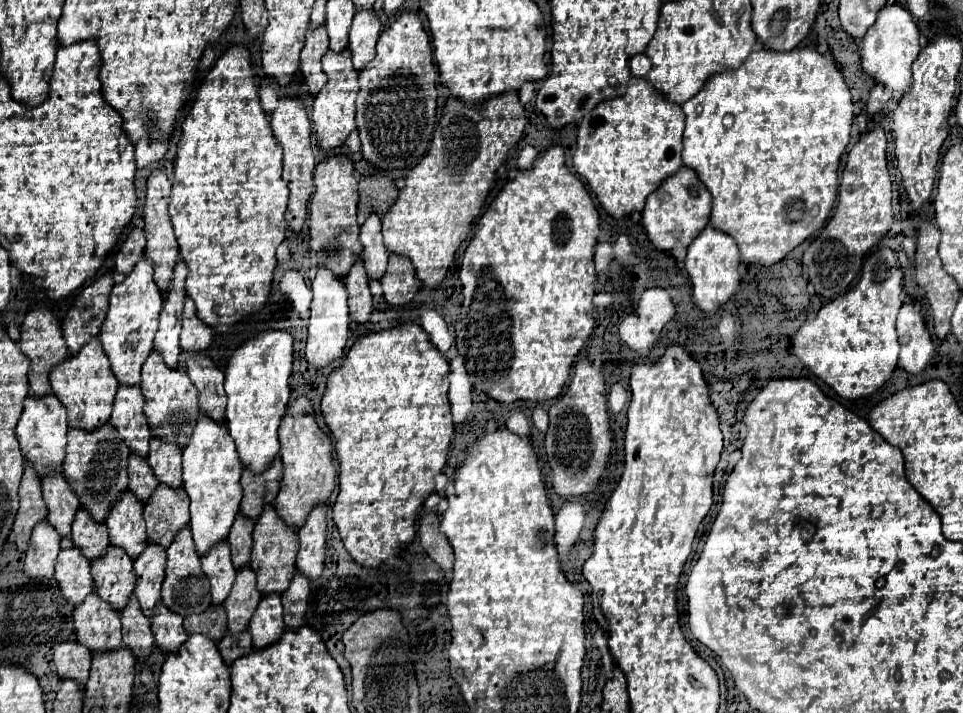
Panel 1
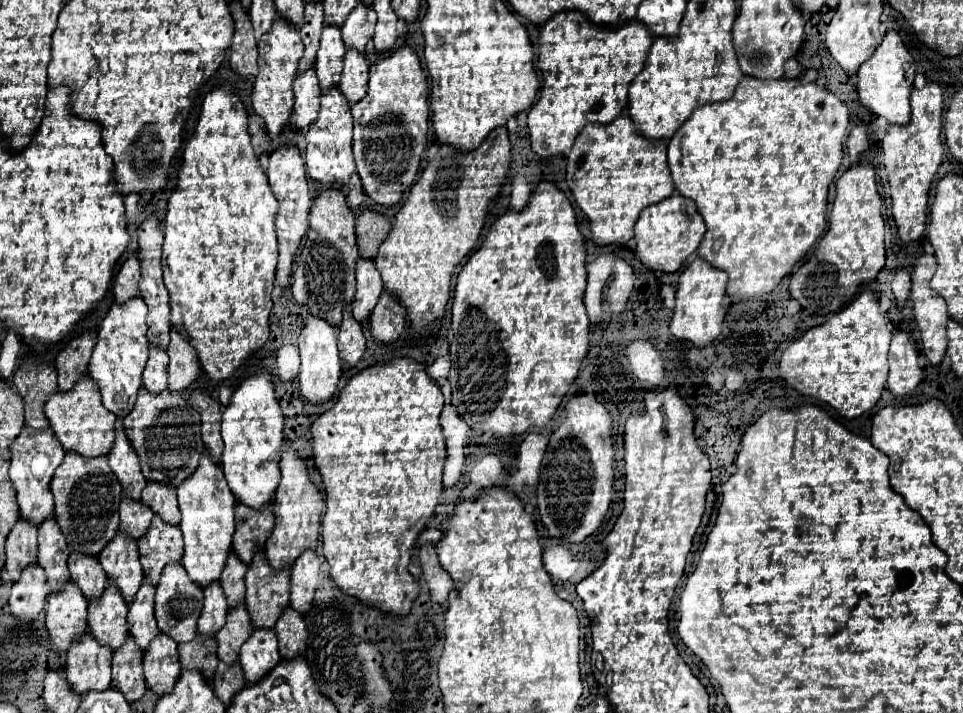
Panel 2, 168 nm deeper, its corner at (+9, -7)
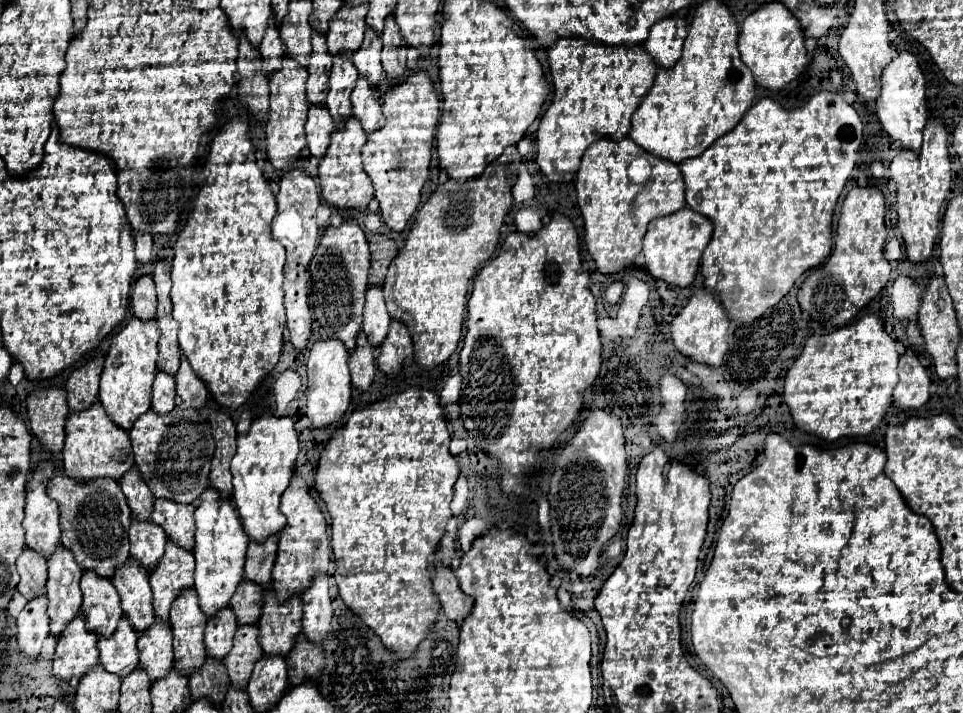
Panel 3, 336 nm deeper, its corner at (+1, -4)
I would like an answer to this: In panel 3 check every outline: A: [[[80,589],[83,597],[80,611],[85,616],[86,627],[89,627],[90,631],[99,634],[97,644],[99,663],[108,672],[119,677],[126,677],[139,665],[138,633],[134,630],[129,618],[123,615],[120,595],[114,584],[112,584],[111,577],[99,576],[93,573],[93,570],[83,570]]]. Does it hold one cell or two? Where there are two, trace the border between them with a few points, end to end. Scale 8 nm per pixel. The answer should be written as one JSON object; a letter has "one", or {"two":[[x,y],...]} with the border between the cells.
{"A":{"two":[[123,615],[117,621],[115,630],[109,636],[99,637]]}}

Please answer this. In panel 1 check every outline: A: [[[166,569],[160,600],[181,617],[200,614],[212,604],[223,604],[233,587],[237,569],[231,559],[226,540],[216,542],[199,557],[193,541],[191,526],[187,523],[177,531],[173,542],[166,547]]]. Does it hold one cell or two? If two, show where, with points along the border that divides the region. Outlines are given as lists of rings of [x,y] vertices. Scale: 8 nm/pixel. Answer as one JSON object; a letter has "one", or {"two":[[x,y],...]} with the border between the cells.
{"A":{"two":[[200,557],[200,568],[208,579],[212,603]]}}

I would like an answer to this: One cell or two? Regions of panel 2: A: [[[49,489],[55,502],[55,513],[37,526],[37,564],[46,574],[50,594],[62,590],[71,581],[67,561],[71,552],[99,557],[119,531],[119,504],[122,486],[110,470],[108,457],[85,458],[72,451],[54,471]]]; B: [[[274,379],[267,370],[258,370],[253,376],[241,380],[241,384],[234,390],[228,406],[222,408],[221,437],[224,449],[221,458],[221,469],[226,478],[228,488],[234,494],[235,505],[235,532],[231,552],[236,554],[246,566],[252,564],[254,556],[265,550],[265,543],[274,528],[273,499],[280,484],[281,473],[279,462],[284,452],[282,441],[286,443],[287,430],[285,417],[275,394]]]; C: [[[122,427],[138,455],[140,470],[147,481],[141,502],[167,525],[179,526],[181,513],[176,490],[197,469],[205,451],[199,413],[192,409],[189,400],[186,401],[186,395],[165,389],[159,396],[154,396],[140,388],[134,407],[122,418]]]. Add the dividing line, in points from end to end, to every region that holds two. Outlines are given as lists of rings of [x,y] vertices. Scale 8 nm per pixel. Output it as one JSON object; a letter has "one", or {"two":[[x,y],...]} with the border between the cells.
{"A":{"two":[[54,516],[54,522],[59,528],[65,544],[71,551]]},"B":{"two":[[237,503],[242,502],[251,508],[262,508],[271,503]]},"C":{"two":[[147,482],[166,483],[175,490]]}}

